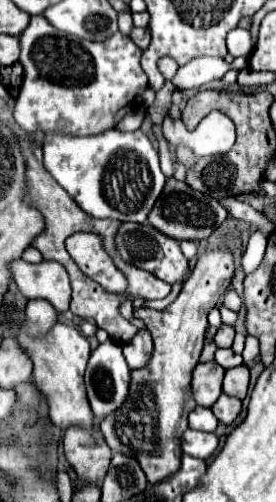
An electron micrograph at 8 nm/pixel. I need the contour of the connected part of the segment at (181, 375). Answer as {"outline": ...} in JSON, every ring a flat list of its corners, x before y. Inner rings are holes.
{"outline":[[220,243,214,251,208,251,198,259,192,275,182,285,178,299,164,311,154,311,148,307,134,309,134,317,146,323,146,329,154,339,154,353,146,367,132,369,126,405,122,405,118,413,104,417,100,421,100,429,108,447,134,457,150,483,158,483,180,469,180,437,188,429,188,413,196,407,190,391,190,379,202,353,206,315,212,307,222,303,234,275,234,259,226,247,226,243]]}

